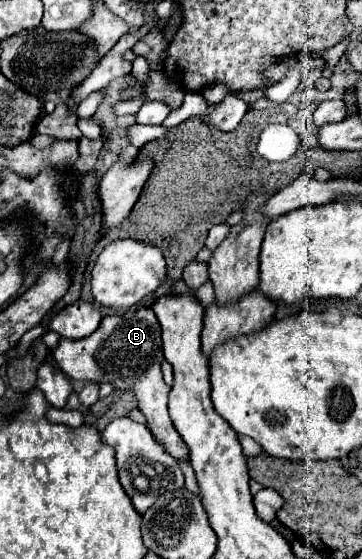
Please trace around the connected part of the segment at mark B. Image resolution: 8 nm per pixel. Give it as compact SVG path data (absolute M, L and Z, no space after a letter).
M130 309L122 315L110 315L102 319L100 327L86 339L60 339L60 345L52 351L58 367L72 379L110 383L118 391L128 391L136 397L138 409L146 415L148 427L156 441L166 445L166 453L178 459L188 459L188 447L174 429L168 415L170 387L162 379L162 339L160 325L152 309Z

